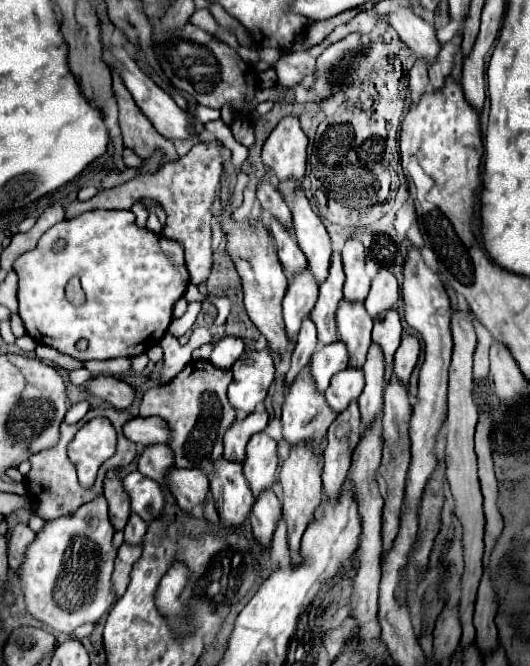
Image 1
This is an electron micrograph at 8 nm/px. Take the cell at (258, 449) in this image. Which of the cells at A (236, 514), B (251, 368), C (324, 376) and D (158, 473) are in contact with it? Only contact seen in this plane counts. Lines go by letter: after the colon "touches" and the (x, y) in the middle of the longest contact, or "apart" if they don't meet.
A: touches (246, 481)
B: apart
C: apart
D: apart

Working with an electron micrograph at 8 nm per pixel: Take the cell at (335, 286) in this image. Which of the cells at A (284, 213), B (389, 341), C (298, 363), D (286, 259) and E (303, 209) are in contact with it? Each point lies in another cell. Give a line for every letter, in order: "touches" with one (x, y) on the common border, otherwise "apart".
A: apart
B: apart
C: touches (316, 330)
D: apart
E: touches (328, 268)

